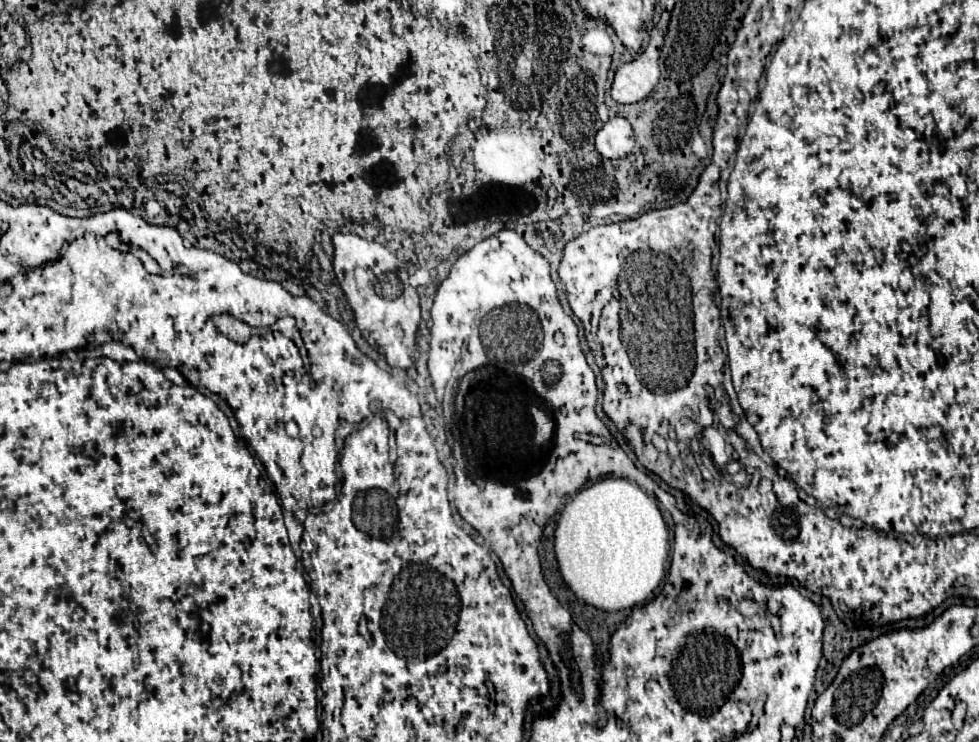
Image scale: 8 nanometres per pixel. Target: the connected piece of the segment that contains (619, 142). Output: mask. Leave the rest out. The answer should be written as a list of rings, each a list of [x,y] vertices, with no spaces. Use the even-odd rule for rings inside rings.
[[[613,117],[609,119],[595,135],[595,149],[601,157],[619,159],[633,149],[633,131],[627,119]]]

